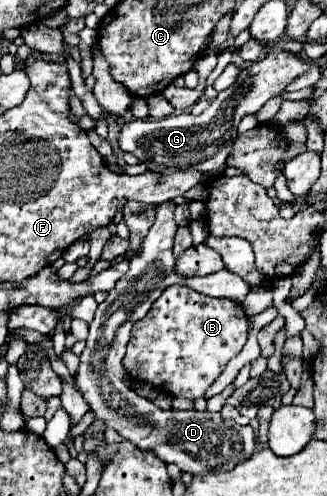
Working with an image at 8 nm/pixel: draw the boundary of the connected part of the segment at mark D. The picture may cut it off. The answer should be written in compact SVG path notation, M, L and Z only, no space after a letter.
M171 201L157 207L155 225L149 229L139 253L131 257L129 271L117 281L117 287L113 287L107 299L97 307L95 319L89 323L89 335L99 339L87 339L87 347L83 351L77 371L73 373L73 379L77 391L81 391L95 417L107 427L115 429L123 439L131 441L139 449L149 449L157 453L163 463L175 463L181 471L187 471L191 475L205 475L211 471L229 471L255 453L255 433L251 425L243 427L225 419L219 421L213 419L209 411L161 409L149 399L139 397L131 387L123 383L125 367L121 361L125 355L125 345L131 337L131 327L135 321L147 315L147 311L159 299L165 287L175 283L187 283L203 295L229 297L235 303L241 303L249 291L249 285L239 281L239 277L229 273L227 269L191 279L183 279L181 275L173 273L171 249L177 231L173 209L175 205Z

